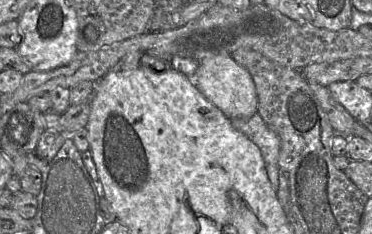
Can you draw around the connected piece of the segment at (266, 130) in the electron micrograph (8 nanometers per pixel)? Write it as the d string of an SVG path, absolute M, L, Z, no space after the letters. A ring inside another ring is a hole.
M258 113L249 118L234 118L230 122L260 149L271 187L277 192L280 153L280 138L277 133L268 127Z

